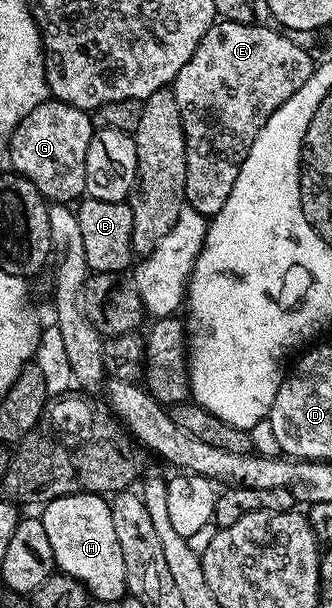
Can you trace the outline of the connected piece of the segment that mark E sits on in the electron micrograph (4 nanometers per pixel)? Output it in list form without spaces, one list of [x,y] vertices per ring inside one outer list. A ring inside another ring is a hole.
[[[220,19],[213,23],[210,29],[206,29],[206,37],[202,37],[202,41],[198,41],[198,49],[194,49],[194,57],[190,57],[190,61],[186,61],[186,65],[182,65],[182,69],[178,69],[176,80],[170,85],[170,90],[178,101],[178,109],[182,117],[184,140],[186,141],[186,189],[184,190],[184,197],[187,206],[194,208],[194,210],[202,213],[205,217],[211,217],[219,213],[222,205],[226,205],[226,197],[230,197],[230,189],[232,187],[228,184],[228,167],[234,167],[238,171],[242,169],[242,165],[250,153],[250,145],[254,145],[254,141],[261,129],[266,125],[266,121],[270,121],[272,114],[283,103],[290,101],[290,97],[294,97],[294,93],[298,93],[298,89],[302,89],[304,80],[309,79],[314,70],[314,62],[312,63],[311,57],[308,56],[310,54],[309,48],[298,43],[291,34],[285,33],[275,26],[272,26],[273,28],[256,26],[255,22],[235,23],[229,19]],[[228,151],[240,151],[240,159],[228,159]]]

